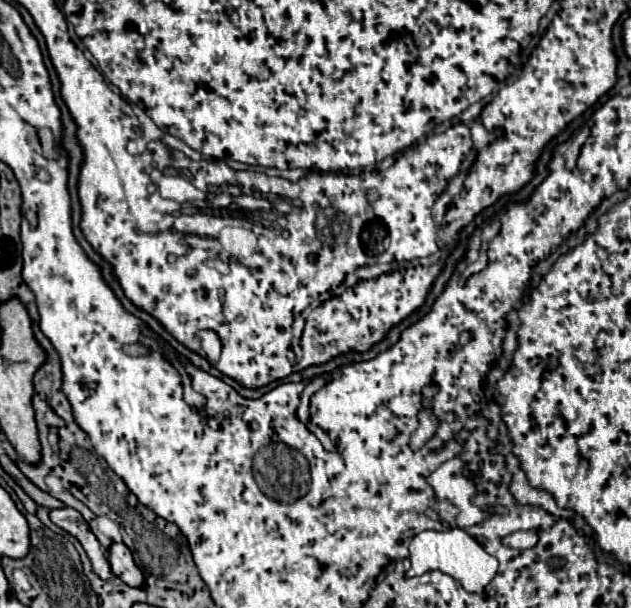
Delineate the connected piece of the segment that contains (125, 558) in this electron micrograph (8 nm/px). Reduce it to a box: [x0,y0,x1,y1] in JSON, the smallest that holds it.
[108,544,142,588]

